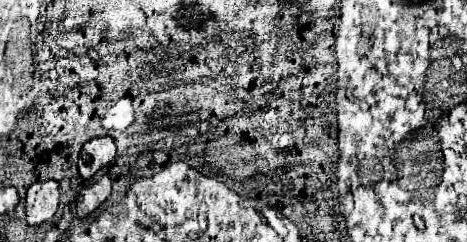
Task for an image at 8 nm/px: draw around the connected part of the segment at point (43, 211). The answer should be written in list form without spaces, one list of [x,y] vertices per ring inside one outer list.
[[[38,181],[26,191],[26,221],[28,225],[40,225],[50,221],[58,209],[58,183]]]

